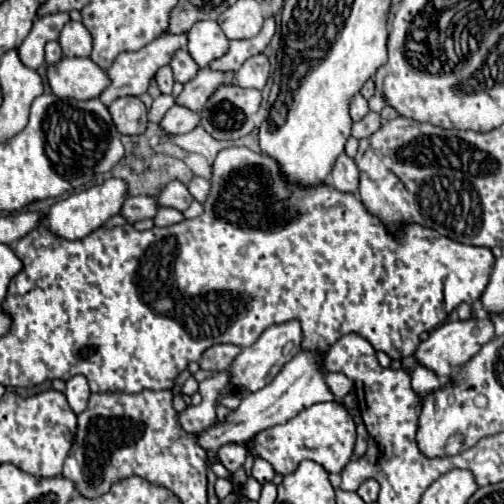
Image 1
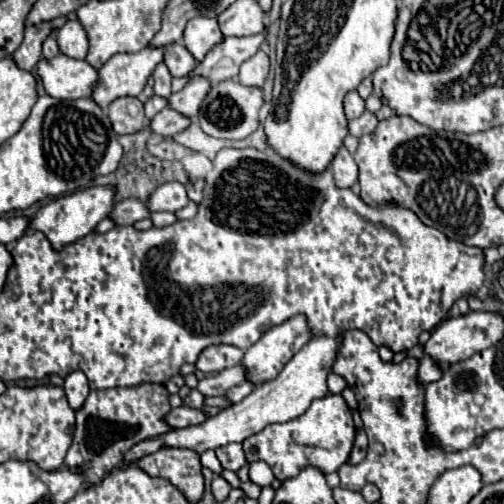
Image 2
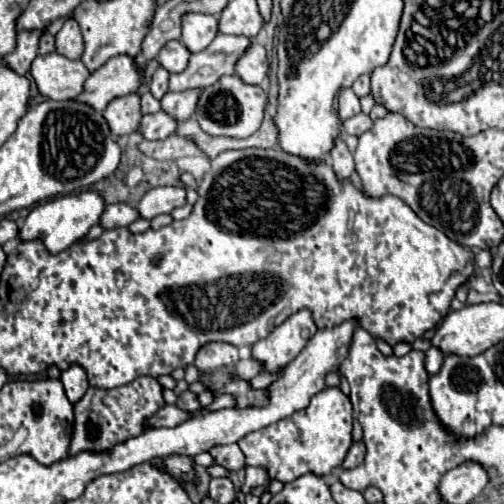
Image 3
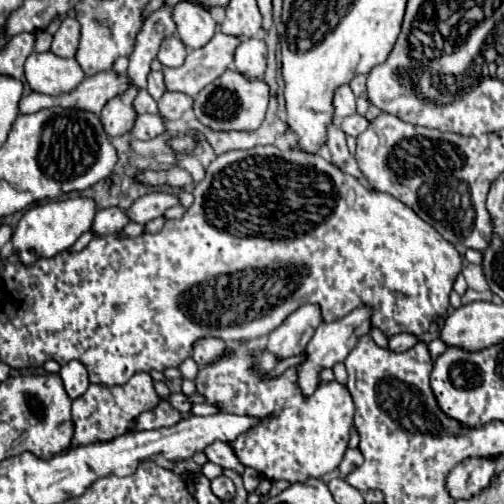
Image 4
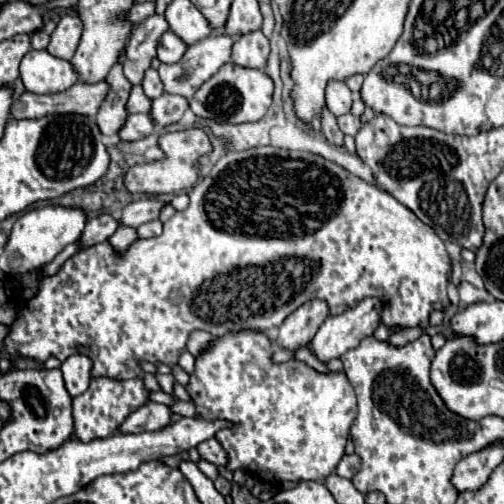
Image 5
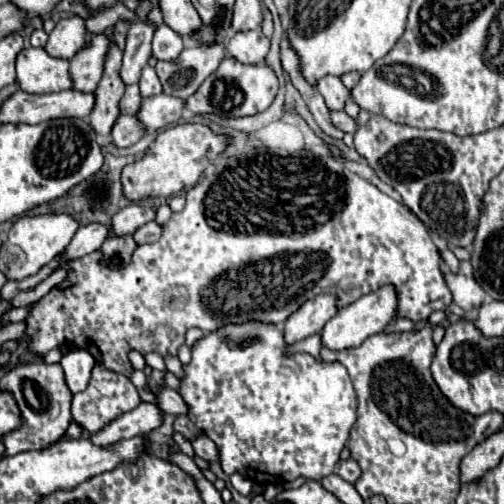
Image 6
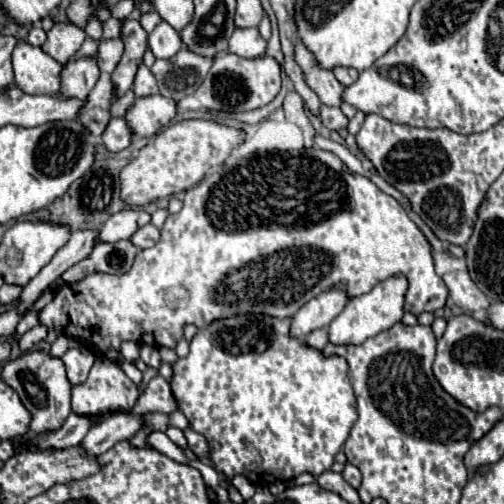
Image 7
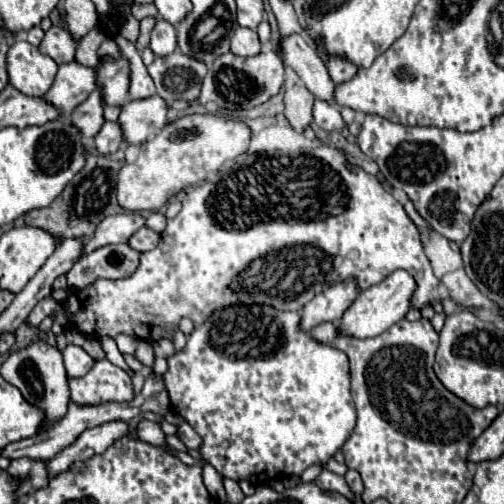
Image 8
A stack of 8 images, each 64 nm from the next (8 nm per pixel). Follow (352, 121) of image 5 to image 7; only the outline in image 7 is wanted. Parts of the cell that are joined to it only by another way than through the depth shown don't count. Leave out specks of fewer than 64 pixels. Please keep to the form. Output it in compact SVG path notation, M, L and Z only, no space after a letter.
M322 106L320 118L322 118L322 124L324 124L326 128L330 128L330 130L342 130L342 128L348 128L348 118L342 114L340 108Z

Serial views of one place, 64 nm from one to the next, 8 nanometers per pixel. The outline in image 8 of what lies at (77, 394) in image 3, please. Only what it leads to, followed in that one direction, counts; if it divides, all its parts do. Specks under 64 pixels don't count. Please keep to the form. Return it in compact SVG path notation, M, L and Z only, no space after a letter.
M68 344L68 346L66 346L66 350L62 352L62 356L64 356L66 372L68 372L68 376L70 376L70 378L86 376L86 374L88 374L88 370L92 368L92 364L94 364L94 358L92 358L88 352L84 352L82 348L72 346L72 344Z

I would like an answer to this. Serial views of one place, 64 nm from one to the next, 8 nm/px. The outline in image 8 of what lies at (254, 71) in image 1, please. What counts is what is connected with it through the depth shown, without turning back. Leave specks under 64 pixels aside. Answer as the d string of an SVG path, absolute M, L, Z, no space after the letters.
M236 28L232 36L232 52L238 56L256 56L260 54L262 44L258 40L256 30L250 28Z

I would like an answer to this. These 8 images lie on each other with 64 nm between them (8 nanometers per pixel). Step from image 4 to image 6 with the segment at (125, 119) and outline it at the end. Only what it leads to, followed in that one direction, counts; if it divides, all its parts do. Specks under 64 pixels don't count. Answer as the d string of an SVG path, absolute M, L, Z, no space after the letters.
M112 44L104 66L104 76L96 88L96 104L90 114L90 124L98 134L110 134L112 124L116 124L116 116L120 116L120 98L126 92L126 84L120 80L120 60L122 50Z

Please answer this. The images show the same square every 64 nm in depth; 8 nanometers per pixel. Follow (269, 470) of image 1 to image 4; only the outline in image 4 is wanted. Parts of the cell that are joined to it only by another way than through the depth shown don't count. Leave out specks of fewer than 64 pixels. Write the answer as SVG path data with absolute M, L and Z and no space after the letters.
M246 468L246 470L244 470L244 474L242 474L242 478L244 478L244 488L246 488L248 492L252 492L252 490L260 484L262 474L260 474L260 472L256 472L254 468Z

